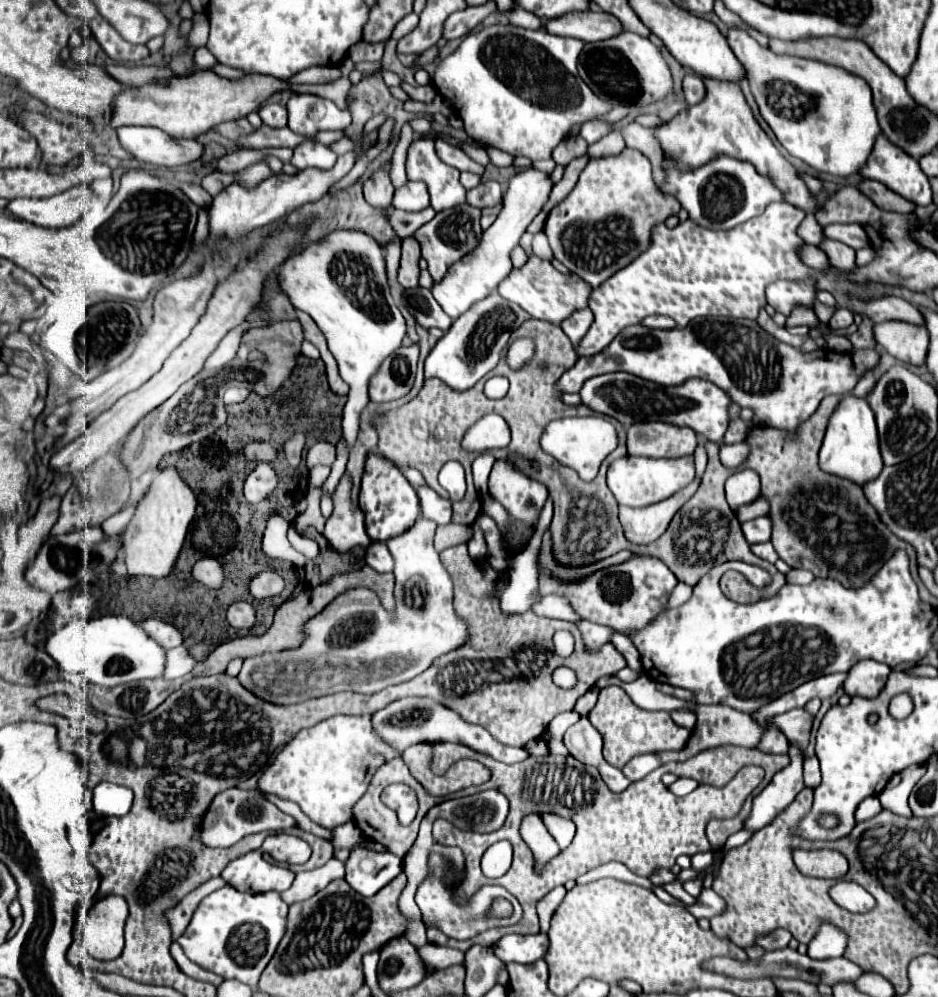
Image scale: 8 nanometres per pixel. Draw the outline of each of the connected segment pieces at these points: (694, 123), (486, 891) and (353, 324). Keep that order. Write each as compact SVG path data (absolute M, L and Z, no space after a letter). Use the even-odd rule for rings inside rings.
M702 77L702 81L706 85L704 99L698 105L682 109L674 119L670 119L668 123L656 129L656 137L662 149L676 157L680 169L700 167L718 153L726 153L730 157L750 161L758 169L758 173L774 179L776 187L784 191L784 199L788 203L796 205L798 209L804 209L806 213L814 213L816 211L814 197L810 195L804 181L796 175L796 167L780 155L772 139L764 133L764 129L754 119L738 83L726 83L706 77Z
M430 853L430 873L428 873L426 879L418 885L415 894L415 901L422 913L422 921L424 921L426 927L436 927L436 929L440 929L444 935L448 935L448 937L472 939L472 937L476 937L476 935L482 933L482 931L488 931L488 929L492 929L492 927L508 927L508 925L514 925L514 923L518 923L518 921L522 919L522 907L520 907L518 899L516 899L512 893L508 893L504 887L500 887L500 885L484 885L484 887L480 887L480 889L468 899L468 903L458 903L458 901L454 899L454 895L456 895L454 891L456 891L456 887L462 883L462 879L466 879L466 873L464 873L464 871L458 871L458 873L454 875L454 885L448 887L448 885L444 885L444 879L446 879L448 871L450 871L450 863L446 863L446 859L444 859L442 855ZM496 897L504 897L504 899L508 899L508 901L514 905L512 917L508 917L508 919L488 919L488 917L486 917L486 911L490 909L490 905L492 905L492 901L494 901Z
M338 229L326 235L324 239L308 245L304 251L296 253L294 257L286 259L286 263L282 263L282 267L278 269L276 279L278 279L278 291L282 291L296 309L308 313L316 321L316 325L320 327L322 335L328 341L330 353L338 361L342 379L346 379L346 383L350 385L348 403L344 407L344 419L342 419L342 439L350 449L358 435L360 411L368 403L368 381L374 375L374 371L378 371L382 359L386 359L386 355L390 355L398 345L402 345L402 337L406 335L404 317L390 295L384 249L378 245L378 241L372 235L364 231Z

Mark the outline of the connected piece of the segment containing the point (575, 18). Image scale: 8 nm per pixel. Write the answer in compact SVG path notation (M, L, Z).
M570 11L558 19L548 19L542 25L542 31L552 35L576 37L582 41L604 41L622 33L620 21L610 13L592 13L592 11Z

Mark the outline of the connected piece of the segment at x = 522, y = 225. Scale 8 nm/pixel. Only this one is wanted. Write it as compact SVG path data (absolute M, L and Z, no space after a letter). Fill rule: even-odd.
M532 167L520 171L518 175L514 175L508 181L508 191L504 195L504 209L500 211L498 219L484 231L482 243L470 255L464 255L458 263L454 263L448 269L442 283L432 287L434 299L440 303L440 307L452 319L458 319L476 301L480 301L480 299L488 297L490 293L494 293L498 289L500 281L506 279L506 275L512 271L510 253L518 245L522 233L532 223L532 219L542 211L544 203L550 197L552 187L554 187L554 181L552 181L550 173L544 173L544 171L538 171L538 169L532 169Z

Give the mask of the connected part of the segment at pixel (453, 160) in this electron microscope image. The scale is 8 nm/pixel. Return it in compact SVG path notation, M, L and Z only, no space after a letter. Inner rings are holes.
M436 139L436 153L438 153L438 157L444 163L456 167L458 171L470 171L470 173L478 173L478 175L484 173L484 167L482 165L478 165L476 161L472 161L462 149L452 147L452 145L444 143L442 139Z

